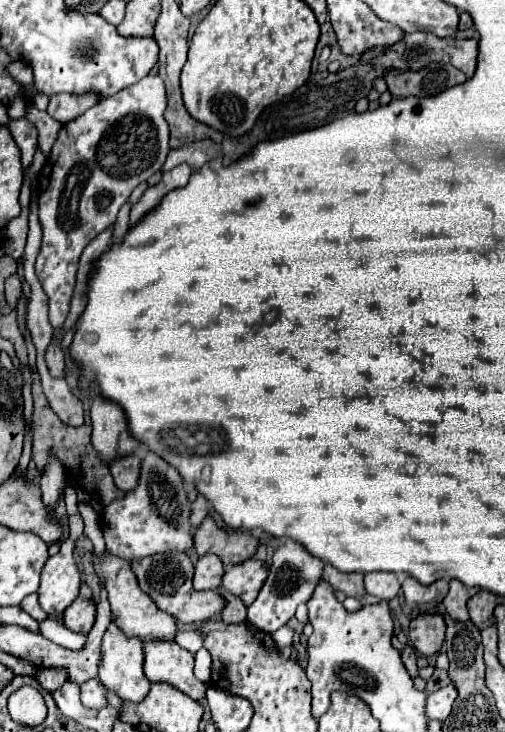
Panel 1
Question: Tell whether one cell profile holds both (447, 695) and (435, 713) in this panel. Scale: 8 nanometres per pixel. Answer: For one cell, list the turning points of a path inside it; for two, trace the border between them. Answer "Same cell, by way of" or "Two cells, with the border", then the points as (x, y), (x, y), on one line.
Same cell, by way of (443, 703)

